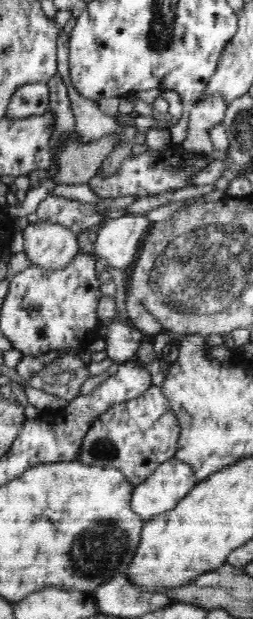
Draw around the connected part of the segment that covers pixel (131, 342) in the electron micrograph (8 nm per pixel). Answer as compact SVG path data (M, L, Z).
M118 314L108 324L109 331L106 332L106 352L110 360L116 363L124 363L124 360L131 360L142 344L143 332L137 329L132 323L124 325L118 321Z

